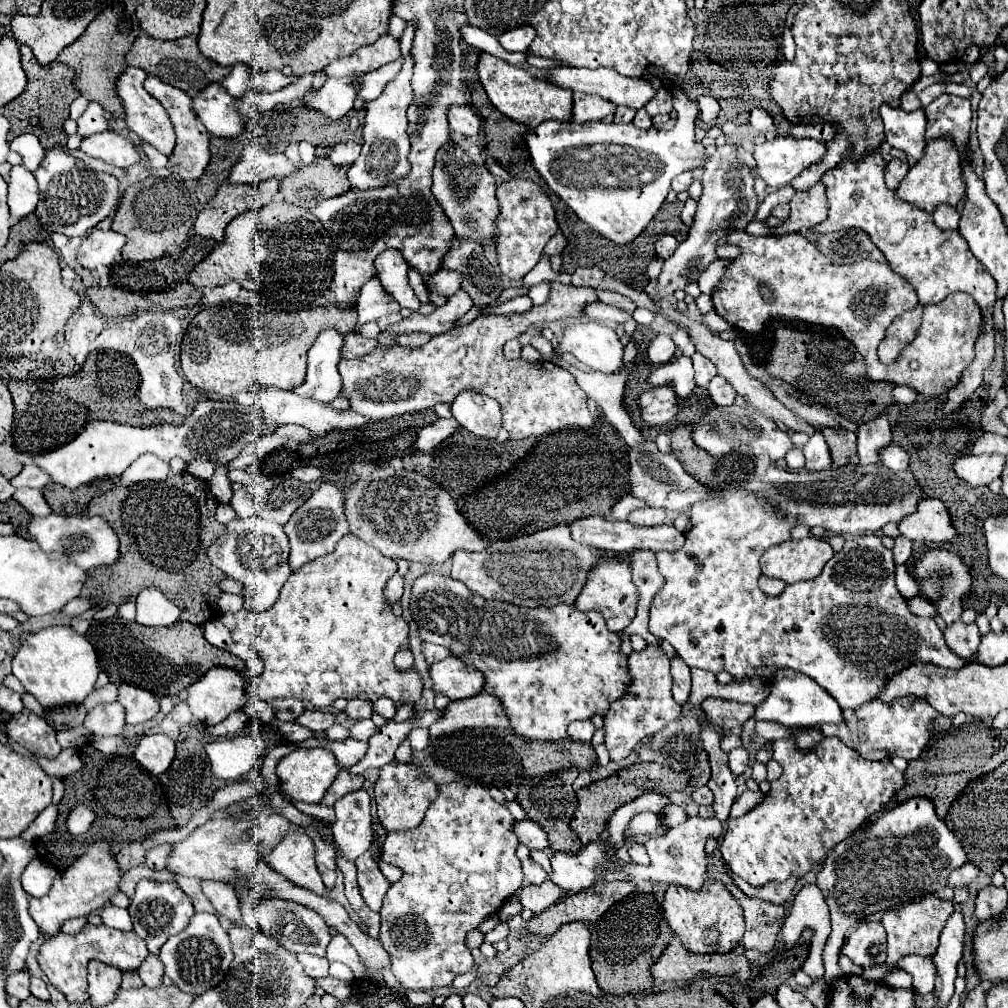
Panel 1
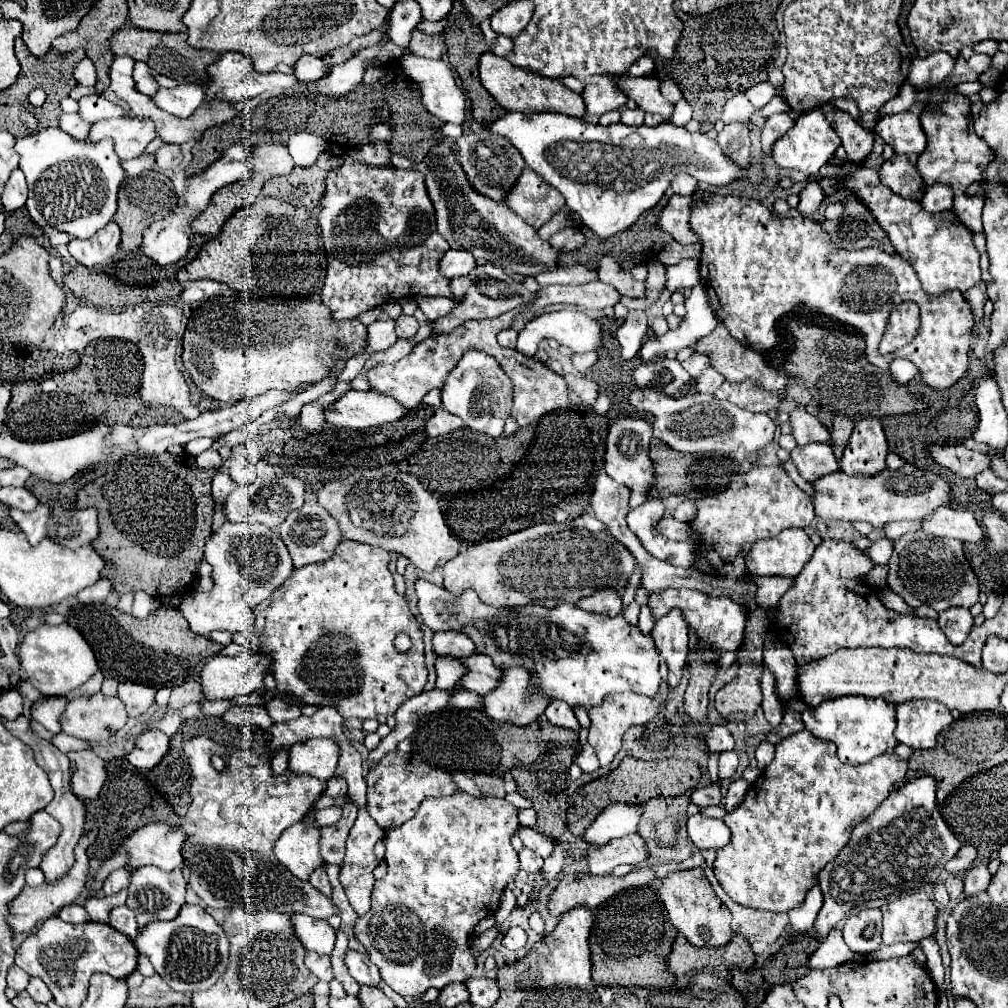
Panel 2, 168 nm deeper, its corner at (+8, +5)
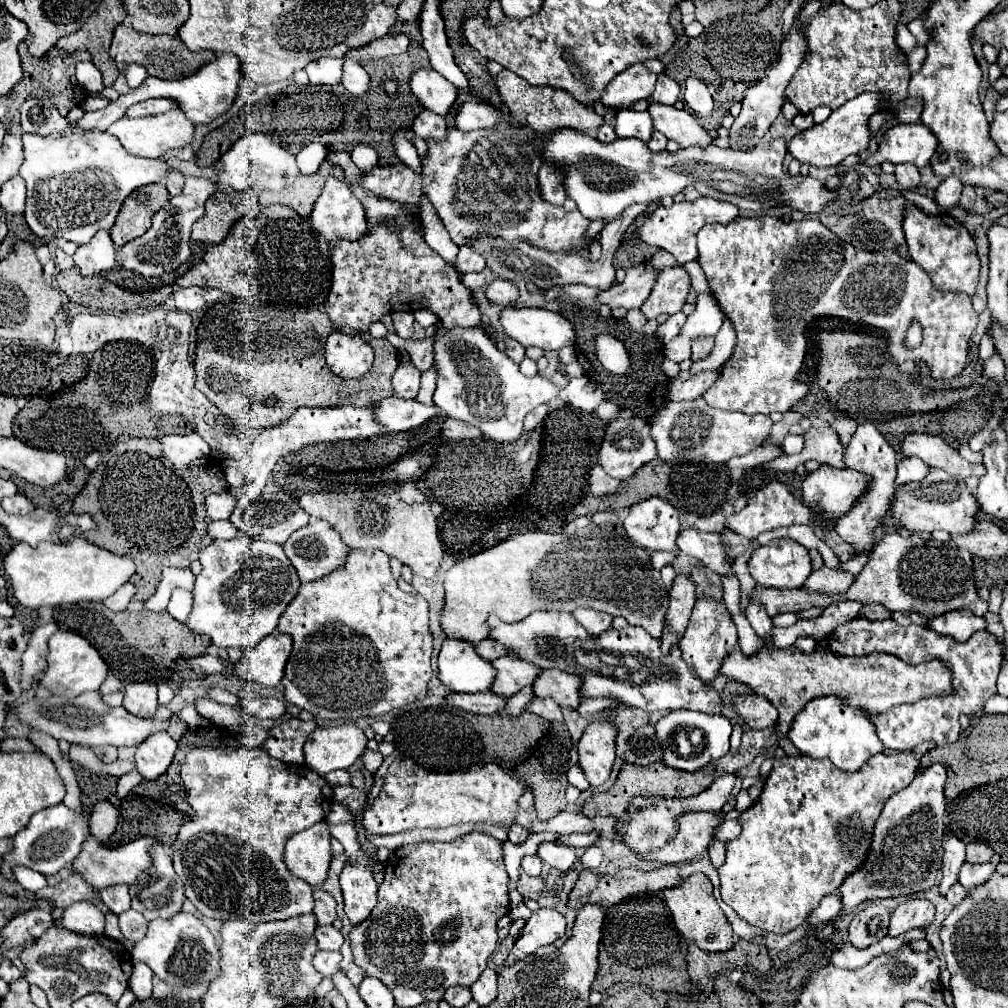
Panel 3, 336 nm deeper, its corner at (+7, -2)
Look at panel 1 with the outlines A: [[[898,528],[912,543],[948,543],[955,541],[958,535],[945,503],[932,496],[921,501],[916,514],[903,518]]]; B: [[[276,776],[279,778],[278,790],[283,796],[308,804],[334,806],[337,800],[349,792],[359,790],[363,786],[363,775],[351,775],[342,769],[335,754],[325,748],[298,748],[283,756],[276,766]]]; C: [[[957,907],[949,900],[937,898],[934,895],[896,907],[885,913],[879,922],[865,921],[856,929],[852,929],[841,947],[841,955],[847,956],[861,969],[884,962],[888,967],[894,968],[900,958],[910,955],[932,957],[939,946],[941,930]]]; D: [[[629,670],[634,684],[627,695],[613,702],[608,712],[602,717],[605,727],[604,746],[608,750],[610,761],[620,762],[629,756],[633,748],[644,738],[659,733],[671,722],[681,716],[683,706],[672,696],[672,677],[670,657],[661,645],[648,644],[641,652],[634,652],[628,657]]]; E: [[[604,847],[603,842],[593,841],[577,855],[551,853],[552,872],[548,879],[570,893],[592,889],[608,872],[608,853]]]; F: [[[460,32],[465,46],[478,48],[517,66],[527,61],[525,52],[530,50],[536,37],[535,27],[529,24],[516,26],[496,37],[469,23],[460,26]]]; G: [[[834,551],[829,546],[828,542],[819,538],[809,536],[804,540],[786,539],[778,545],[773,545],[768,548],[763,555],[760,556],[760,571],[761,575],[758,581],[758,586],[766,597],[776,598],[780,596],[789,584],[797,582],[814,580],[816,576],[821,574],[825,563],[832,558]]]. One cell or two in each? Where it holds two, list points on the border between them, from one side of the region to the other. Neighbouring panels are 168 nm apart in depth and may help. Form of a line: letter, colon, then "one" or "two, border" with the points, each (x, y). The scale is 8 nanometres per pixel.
A: one
B: two, border (341, 768), (327, 788), (321, 803)
C: two, border (881, 921), (886, 937), (885, 961)
D: one
E: one
F: two, border (496, 37), (497, 41), (507, 51), (524, 53)
G: two, border (761, 574), (781, 579), (788, 584)

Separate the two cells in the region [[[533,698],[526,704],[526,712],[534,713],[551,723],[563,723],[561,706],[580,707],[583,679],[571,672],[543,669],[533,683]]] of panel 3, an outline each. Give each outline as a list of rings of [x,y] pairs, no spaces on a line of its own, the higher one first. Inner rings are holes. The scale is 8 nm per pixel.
[[[543,669],[533,683],[533,697],[555,699],[565,707],[580,707],[583,679],[571,672],[558,669]]]
[[[533,697],[525,707],[526,712],[534,713],[551,723],[563,723],[564,717],[560,705],[555,699]]]

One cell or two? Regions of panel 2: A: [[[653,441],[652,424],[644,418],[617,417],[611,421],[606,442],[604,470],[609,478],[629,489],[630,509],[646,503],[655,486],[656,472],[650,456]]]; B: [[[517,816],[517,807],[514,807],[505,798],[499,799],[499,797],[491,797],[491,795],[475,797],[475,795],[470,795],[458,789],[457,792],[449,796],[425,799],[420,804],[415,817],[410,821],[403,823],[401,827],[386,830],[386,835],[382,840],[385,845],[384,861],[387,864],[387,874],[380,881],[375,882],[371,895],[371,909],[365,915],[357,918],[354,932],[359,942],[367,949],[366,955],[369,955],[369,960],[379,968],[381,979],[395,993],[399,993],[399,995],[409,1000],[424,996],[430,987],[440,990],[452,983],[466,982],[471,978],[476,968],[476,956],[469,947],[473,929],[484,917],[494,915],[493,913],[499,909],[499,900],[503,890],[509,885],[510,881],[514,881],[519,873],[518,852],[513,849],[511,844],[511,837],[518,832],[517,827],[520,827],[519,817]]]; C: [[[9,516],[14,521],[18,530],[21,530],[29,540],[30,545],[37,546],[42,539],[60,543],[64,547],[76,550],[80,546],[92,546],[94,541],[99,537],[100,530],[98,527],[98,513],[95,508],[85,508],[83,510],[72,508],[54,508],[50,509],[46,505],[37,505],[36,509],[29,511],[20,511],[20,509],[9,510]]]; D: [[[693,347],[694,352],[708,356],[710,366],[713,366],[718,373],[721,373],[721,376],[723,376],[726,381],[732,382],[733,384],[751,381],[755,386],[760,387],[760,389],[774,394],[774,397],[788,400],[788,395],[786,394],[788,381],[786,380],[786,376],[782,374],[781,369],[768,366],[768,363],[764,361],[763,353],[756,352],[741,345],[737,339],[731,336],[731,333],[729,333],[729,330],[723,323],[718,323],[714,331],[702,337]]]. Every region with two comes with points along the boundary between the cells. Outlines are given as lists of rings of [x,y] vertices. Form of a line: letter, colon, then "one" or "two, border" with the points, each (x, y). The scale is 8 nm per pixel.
A: one
B: one
C: one
D: one

